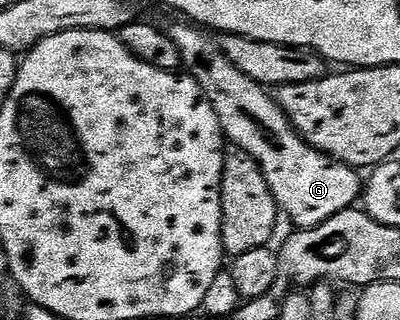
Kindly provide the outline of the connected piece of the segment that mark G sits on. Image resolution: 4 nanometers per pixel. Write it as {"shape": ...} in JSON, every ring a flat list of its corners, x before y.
{"shape":[[178,21,174,28,169,28,169,35,172,41,176,41,176,49,180,49,182,58,182,71,189,75,200,85,208,105,216,113,220,121,220,129,227,140,230,139,235,148,239,151,246,151,257,161,264,177,268,181,268,189,272,189,272,197,278,202,278,210,283,216,286,215,294,222,295,228,315,227,328,217,336,217,336,213,351,210,354,203,359,202,364,191,364,179,355,168,349,167,346,163,338,163,322,151,317,151,315,147,309,147,302,136,290,123,290,118,283,113,278,106,275,96,265,87,261,87,252,77,244,77,232,61,228,61,222,52,221,42,217,38,211,37,205,30,195,29,189,22]]}

